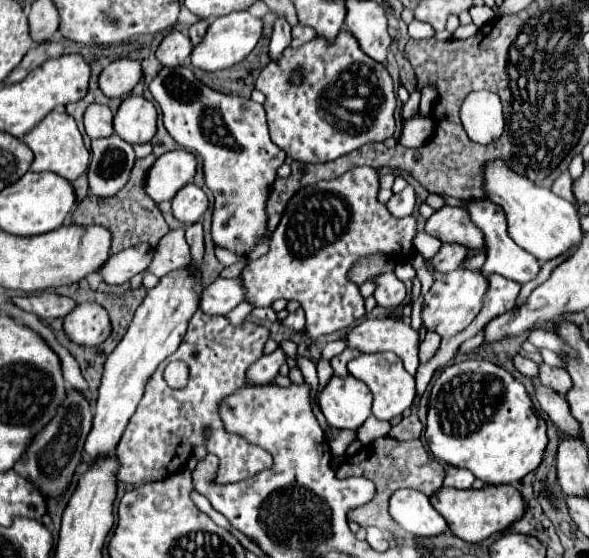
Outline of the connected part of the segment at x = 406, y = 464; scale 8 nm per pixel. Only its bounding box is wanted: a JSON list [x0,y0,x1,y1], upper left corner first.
[337,437,445,533]

